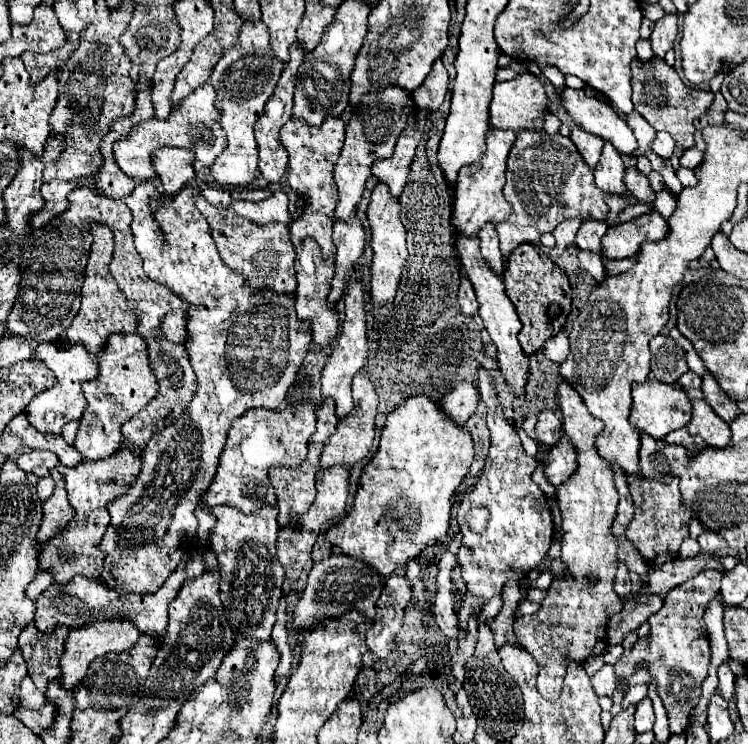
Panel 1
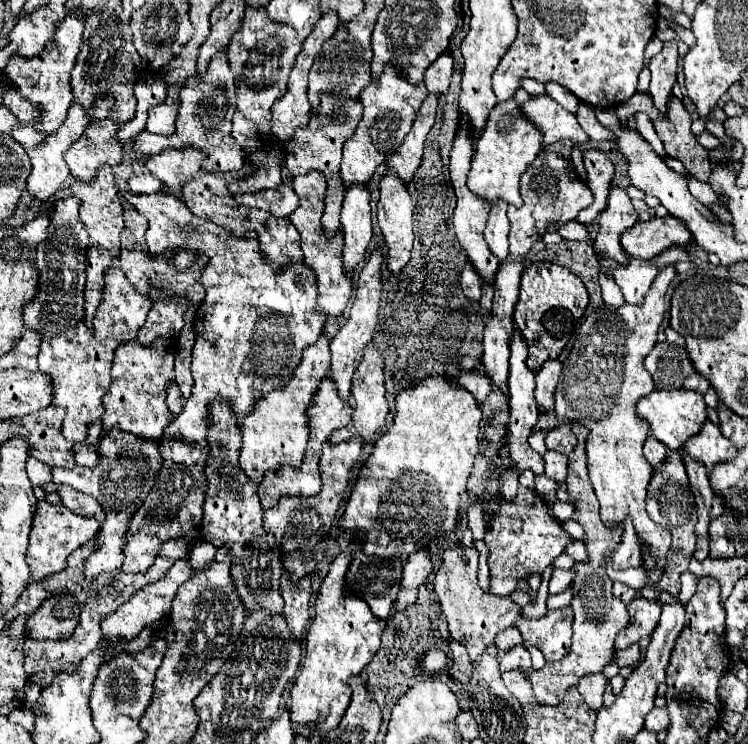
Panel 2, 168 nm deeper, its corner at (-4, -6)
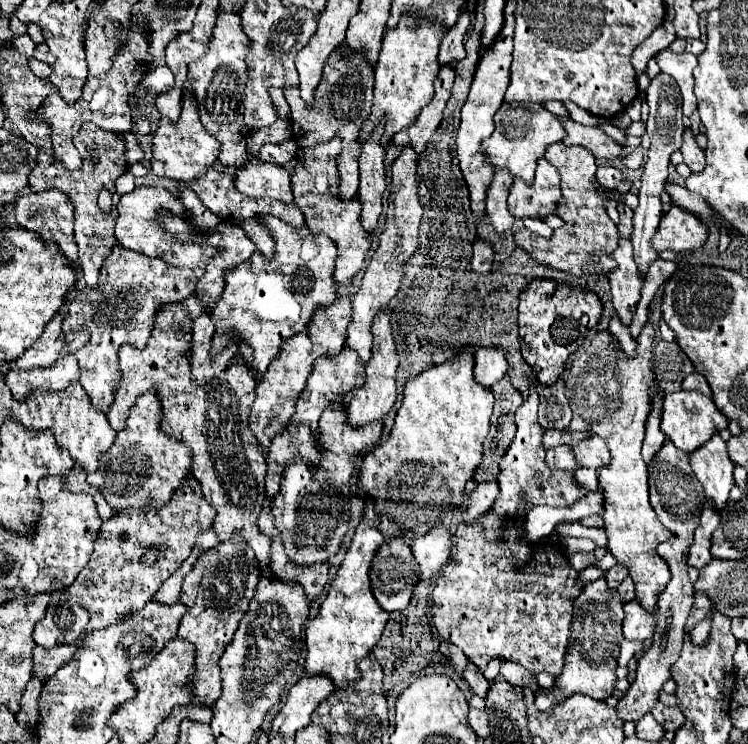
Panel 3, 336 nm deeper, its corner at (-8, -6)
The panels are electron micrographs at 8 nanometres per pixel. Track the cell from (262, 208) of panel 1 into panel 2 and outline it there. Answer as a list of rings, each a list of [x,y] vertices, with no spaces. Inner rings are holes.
[[[280,184],[278,188],[272,190],[262,190],[262,192],[252,192],[252,194],[236,194],[236,202],[244,206],[254,206],[260,210],[270,210],[272,214],[286,218],[298,208],[298,196],[288,184]]]

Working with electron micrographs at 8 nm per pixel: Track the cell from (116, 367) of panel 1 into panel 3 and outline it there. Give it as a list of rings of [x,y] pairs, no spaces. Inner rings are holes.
[[[174,302],[166,304],[156,316],[156,324],[148,344],[138,350],[130,344],[120,348],[120,396],[138,398],[146,390],[156,390],[164,406],[160,430],[190,446],[192,464],[190,472],[202,484],[204,498],[216,508],[214,532],[220,542],[226,542],[234,534],[240,536],[256,554],[256,566],[260,572],[270,570],[270,546],[272,538],[258,528],[258,514],[264,504],[264,474],[266,460],[258,454],[256,438],[248,426],[250,404],[254,402],[256,380],[248,372],[244,362],[232,358],[226,370],[214,376],[206,386],[194,386],[190,382],[190,326],[186,310]]]

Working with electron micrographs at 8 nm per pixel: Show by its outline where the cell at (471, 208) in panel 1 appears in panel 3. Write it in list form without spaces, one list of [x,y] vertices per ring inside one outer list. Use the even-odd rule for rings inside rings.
[[[510,102],[502,104],[494,116],[494,132],[482,140],[484,158],[488,164],[492,164],[494,170],[508,168],[514,178],[522,178],[526,184],[534,180],[534,170],[538,158],[544,156],[546,146],[562,140],[566,134],[562,130],[562,124],[554,114],[550,114],[542,104],[532,102]]]

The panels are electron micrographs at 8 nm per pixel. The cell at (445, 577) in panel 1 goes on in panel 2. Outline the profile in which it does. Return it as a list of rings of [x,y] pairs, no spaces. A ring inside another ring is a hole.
[[[450,640],[450,650],[452,650],[452,676],[458,680],[458,682],[468,682],[470,676],[472,676],[472,662],[468,658],[468,652],[462,644]]]

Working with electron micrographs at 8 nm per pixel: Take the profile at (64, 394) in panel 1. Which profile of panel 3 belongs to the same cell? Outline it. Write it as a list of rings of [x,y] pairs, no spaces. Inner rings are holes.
[[[114,246],[112,254],[106,258],[100,270],[98,288],[82,288],[82,294],[70,302],[68,316],[62,322],[62,332],[78,332],[88,330],[90,340],[74,354],[80,364],[80,384],[92,400],[96,410],[108,412],[120,380],[118,370],[118,348],[122,344],[146,346],[152,326],[154,326],[154,310],[162,304],[178,302],[194,294],[196,290],[196,274],[186,268],[174,268],[162,262],[160,258],[146,258],[144,254],[126,250],[122,246]]]

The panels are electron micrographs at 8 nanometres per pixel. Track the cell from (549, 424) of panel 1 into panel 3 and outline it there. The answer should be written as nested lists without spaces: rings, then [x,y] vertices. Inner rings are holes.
[[[590,434],[584,440],[580,440],[576,446],[572,446],[572,452],[580,468],[598,470],[598,466],[606,466],[606,462],[610,462],[610,452],[606,450],[606,442],[598,434]]]

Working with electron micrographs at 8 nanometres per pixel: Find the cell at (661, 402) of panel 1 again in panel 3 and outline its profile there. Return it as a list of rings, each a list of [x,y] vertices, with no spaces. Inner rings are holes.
[[[686,390],[664,394],[660,430],[682,452],[688,454],[688,452],[696,450],[696,448],[700,448],[702,444],[706,444],[710,440],[712,434],[724,430],[726,426],[728,426],[728,420],[726,420],[724,414],[720,414],[720,410],[712,402],[712,398],[708,398],[708,396],[700,394],[700,392],[686,392]]]

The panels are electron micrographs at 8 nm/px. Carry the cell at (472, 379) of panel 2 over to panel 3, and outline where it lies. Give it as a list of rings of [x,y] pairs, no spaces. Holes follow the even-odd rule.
[[[478,348],[474,354],[474,380],[486,388],[496,384],[508,370],[500,348]]]

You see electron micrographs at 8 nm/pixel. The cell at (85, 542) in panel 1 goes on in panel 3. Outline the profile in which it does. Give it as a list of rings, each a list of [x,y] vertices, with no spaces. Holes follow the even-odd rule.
[[[150,390],[136,400],[126,420],[126,428],[116,432],[114,446],[102,454],[98,470],[88,476],[88,484],[98,488],[116,512],[126,508],[160,510],[170,502],[174,490],[190,474],[190,450],[174,438],[166,438],[166,434],[160,432],[158,422],[160,402],[154,390]]]

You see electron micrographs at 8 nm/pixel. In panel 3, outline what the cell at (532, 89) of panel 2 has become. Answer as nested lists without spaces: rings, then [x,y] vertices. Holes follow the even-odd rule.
[[[566,101],[564,102],[567,110],[569,111],[570,117],[585,126],[595,127],[598,122],[598,117],[590,114],[589,112],[584,111],[582,108],[574,104],[573,102]]]

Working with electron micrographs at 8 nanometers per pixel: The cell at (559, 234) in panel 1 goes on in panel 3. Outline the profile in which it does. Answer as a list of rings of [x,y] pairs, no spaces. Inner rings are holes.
[[[598,166],[596,180],[606,188],[616,190],[620,186],[620,182],[622,182],[622,172],[618,168],[612,168],[612,166]]]

